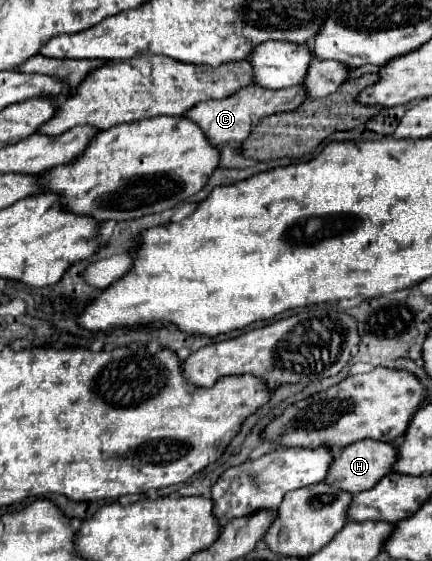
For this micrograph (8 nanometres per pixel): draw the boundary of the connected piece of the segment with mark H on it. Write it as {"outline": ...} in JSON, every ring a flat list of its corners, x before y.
{"outline":[[370,439,356,441,342,447,340,455,334,457,324,483,346,493,366,491,390,473,390,463,394,463,394,445]]}

